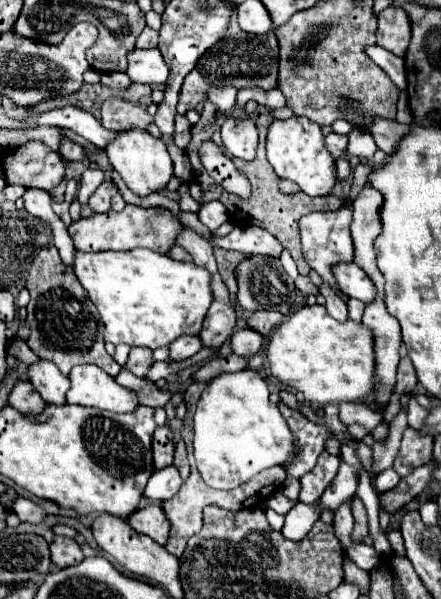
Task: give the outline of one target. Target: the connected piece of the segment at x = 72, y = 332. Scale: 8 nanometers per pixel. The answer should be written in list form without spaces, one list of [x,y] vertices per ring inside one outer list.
[[[55,245],[43,247],[37,253],[25,287],[31,293],[25,317],[25,325],[29,327],[27,345],[37,357],[53,361],[63,375],[67,375],[71,367],[79,363],[95,363],[111,377],[119,373],[119,363],[105,351],[105,325],[101,315],[87,299],[87,291],[83,291],[81,283],[75,279],[73,269],[61,261]]]

